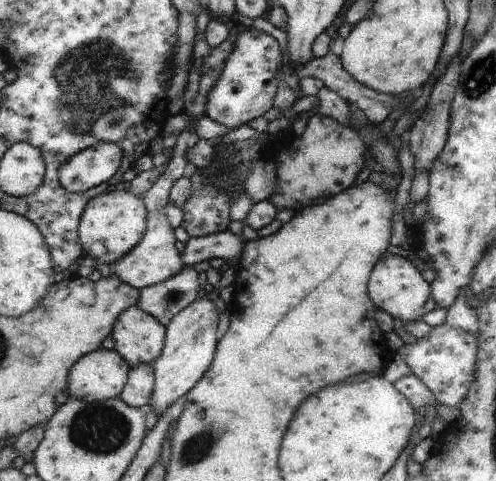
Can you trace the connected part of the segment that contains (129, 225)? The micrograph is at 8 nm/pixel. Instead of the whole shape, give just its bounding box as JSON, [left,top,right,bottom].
[80,191,148,264]

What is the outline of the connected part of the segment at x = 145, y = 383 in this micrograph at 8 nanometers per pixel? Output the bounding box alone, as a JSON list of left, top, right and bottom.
[120,363,156,409]

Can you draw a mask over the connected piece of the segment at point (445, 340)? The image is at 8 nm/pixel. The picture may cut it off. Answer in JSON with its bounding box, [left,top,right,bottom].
[397,322,476,408]

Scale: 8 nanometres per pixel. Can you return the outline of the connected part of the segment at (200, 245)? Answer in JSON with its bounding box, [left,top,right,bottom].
[182,230,245,266]

